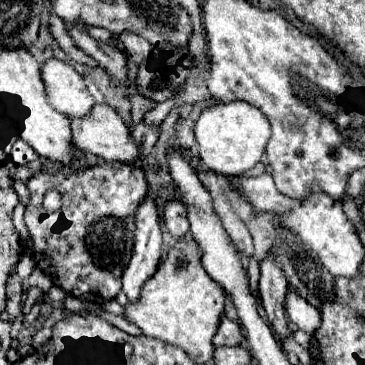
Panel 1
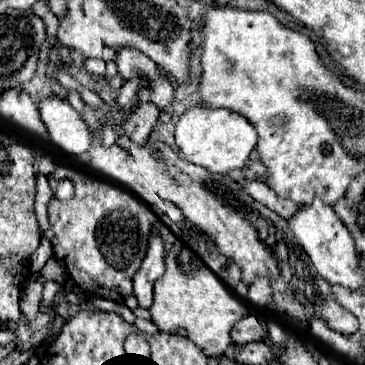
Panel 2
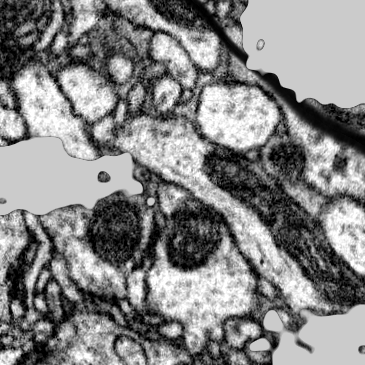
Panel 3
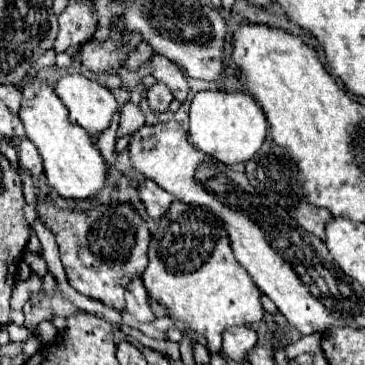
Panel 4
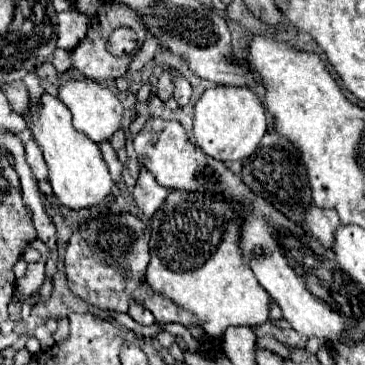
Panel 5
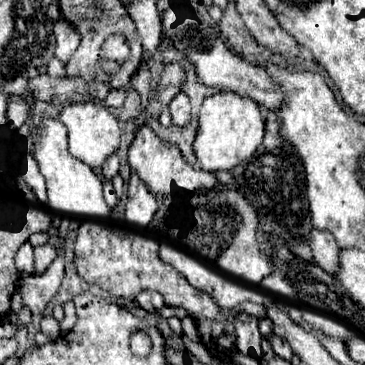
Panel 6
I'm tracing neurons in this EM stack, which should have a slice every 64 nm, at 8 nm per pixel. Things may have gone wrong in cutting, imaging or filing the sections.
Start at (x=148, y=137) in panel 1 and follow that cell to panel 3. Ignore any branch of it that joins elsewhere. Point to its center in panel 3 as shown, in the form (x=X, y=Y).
(x=166, y=92)

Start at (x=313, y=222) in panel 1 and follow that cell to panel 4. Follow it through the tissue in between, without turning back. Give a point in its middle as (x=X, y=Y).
(x=363, y=255)

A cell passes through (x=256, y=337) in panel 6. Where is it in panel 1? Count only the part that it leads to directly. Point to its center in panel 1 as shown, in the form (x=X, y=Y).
(x=229, y=335)

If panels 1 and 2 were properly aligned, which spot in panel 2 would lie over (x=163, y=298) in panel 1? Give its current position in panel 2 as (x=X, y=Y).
(x=175, y=296)

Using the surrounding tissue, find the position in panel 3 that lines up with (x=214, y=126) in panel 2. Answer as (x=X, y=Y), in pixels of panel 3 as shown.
(x=239, y=106)

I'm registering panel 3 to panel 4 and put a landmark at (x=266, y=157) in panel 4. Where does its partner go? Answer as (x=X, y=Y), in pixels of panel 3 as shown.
(x=279, y=141)

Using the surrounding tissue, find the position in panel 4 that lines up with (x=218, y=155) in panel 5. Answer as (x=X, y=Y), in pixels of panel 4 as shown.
(x=218, y=155)

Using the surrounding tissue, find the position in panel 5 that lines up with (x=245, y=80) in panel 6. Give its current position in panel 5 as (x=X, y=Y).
(x=249, y=70)

